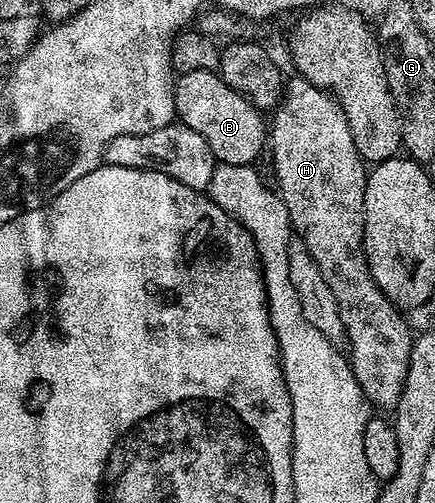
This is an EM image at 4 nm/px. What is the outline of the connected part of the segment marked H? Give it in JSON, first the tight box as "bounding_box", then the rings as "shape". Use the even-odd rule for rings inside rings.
{"bounding_box":[270,77,414,408],"shape":[[[292,77],[287,80],[272,117],[270,158],[276,170],[278,194],[288,210],[293,232],[306,245],[310,257],[318,261],[318,269],[322,269],[322,277],[326,277],[338,301],[338,313],[342,313],[342,325],[348,334],[346,351],[350,356],[354,377],[373,408],[395,408],[406,385],[414,331],[408,328],[404,320],[407,318],[400,308],[389,301],[382,289],[378,289],[368,268],[368,258],[364,252],[364,190],[368,177],[366,164],[354,145],[354,137],[350,137],[346,115],[342,113],[335,95],[314,86],[310,81]]]}

